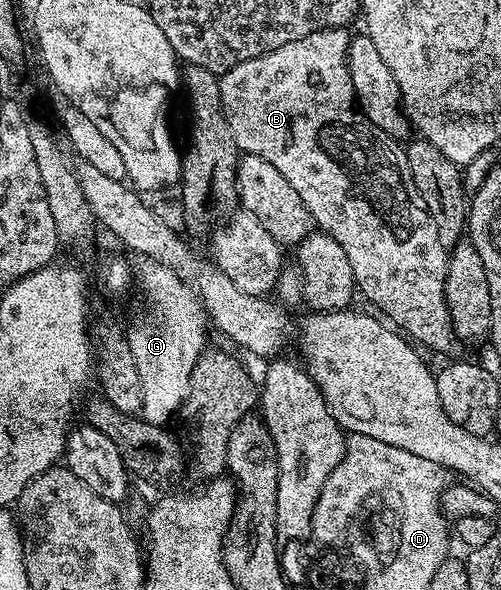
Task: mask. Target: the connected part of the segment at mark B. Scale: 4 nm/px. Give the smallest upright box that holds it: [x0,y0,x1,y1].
[219,26,454,350]

